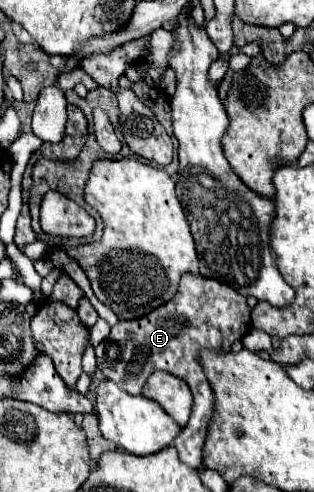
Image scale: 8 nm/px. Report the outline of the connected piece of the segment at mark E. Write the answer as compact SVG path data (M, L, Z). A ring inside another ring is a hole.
M184 274L180 280L178 294L152 310L150 314L136 320L122 320L112 326L110 336L104 340L104 348L96 348L100 372L124 388L128 394L140 394L148 376L156 370L170 372L182 378L192 390L193 404L186 428L176 436L176 448L180 460L192 468L202 464L202 446L206 430L214 414L214 390L206 374L202 374L200 352L218 350L228 352L230 346L250 330L250 308L246 298L226 284L200 274Z

